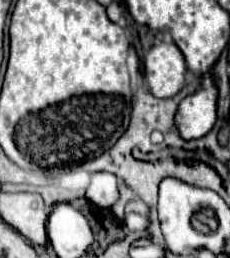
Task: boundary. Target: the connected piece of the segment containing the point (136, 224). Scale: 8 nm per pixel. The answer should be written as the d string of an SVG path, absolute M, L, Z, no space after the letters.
M128 213L124 219L124 227L128 231L148 231L150 229L150 217L148 215L138 215L138 213Z

